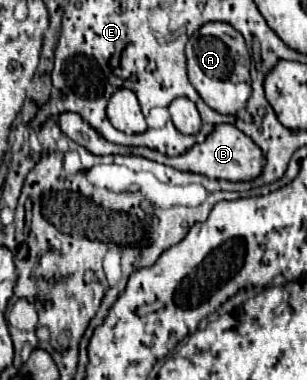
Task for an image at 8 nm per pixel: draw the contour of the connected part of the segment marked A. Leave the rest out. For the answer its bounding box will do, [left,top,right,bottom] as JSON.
[186,22,252,114]

